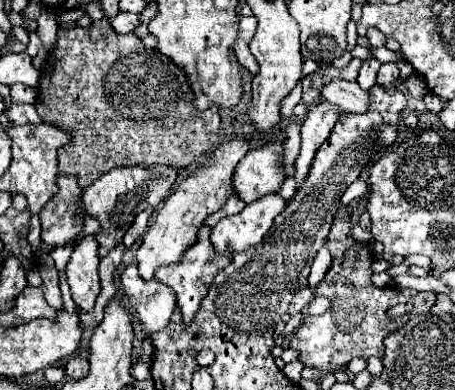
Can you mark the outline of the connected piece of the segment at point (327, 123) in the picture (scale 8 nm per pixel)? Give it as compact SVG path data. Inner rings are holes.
M323 101L307 111L307 119L301 125L301 149L295 159L295 189L301 187L301 183L305 181L305 175L313 165L313 155L327 141L337 121L337 113L339 107L331 105L329 101Z

